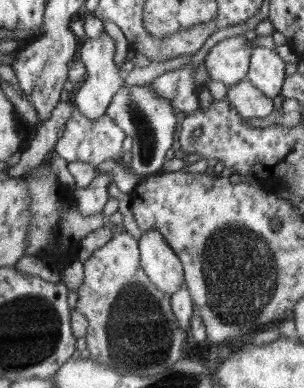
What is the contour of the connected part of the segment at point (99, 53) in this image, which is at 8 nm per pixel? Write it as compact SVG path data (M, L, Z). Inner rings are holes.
M105 33L99 38L85 38L82 43L82 49L79 50L81 62L87 68L87 78L75 91L75 104L73 107L82 111L82 114L89 119L97 120L106 114L109 104L112 102L113 95L117 93L119 87L125 85L125 75L115 66L115 42L109 34Z

